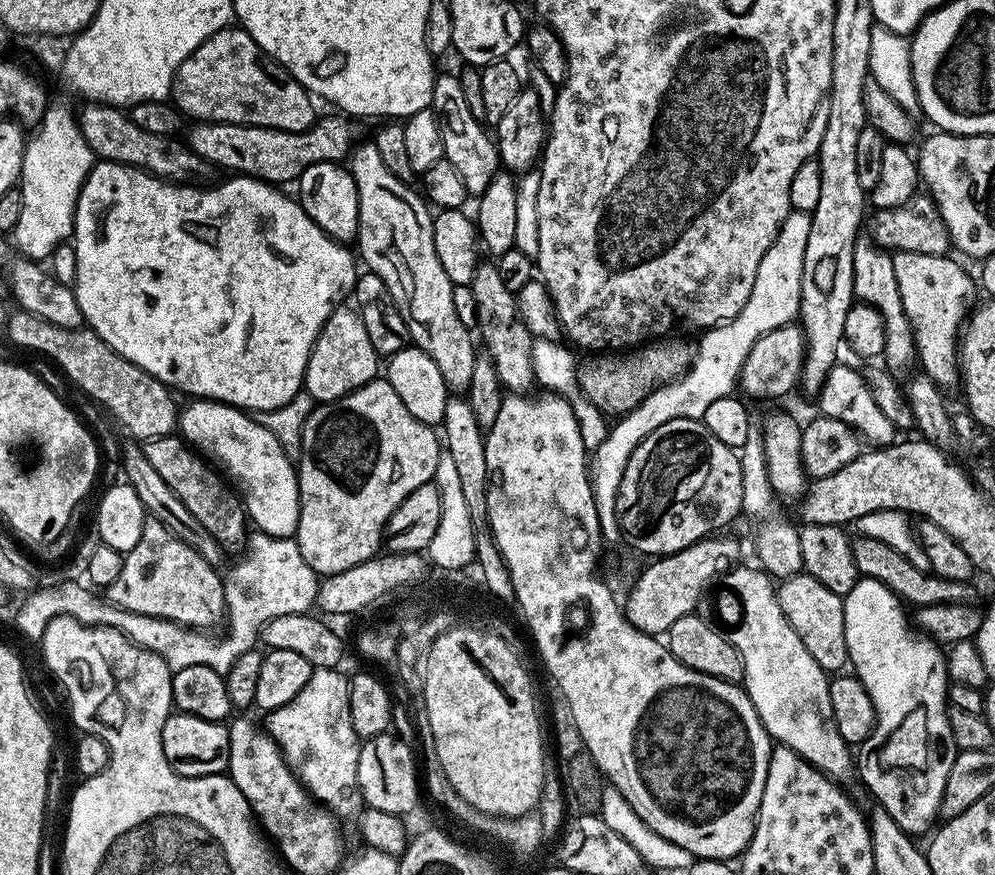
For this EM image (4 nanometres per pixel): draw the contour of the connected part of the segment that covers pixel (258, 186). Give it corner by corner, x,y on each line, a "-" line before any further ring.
93,163
76,203
74,291
78,306
82,306
85,325
97,332
102,342
106,342
106,346
110,346
115,352
122,354
122,358
134,362
134,366
146,370
146,374
158,378
177,393
189,392
187,395
192,398
219,400
222,404
230,404
233,408
247,410
249,413
274,410
278,406
286,406
286,402
290,402
294,394
301,392
312,347
326,318
330,318
332,311
341,302
347,301
344,300
347,296
349,299
353,295
358,260
353,249
352,252
348,249
351,247
327,236
308,217
299,199
292,197
291,200
284,193
287,191
243,174
236,174
228,179
232,180
221,179
215,186
208,187
173,184
170,180
160,180
141,168
132,168
129,164

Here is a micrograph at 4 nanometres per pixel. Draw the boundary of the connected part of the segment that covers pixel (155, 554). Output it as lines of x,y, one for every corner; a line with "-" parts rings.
148,518
142,526
138,546
124,553
118,582
106,589
109,605
139,615
172,620
187,629
212,630
225,619
223,579
210,562
167,529
162,522

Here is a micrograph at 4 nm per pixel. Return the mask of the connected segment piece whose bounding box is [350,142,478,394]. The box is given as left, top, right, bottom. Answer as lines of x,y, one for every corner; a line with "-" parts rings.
375,142
357,143
353,148
350,157
350,171
354,178
354,186
358,190
358,218
360,219
360,230
358,233
358,245
360,244
360,252
358,248
358,256
361,261
366,263
367,271
378,274
378,278
382,278
382,282
386,282
388,293
392,296
392,303
396,305
396,309
400,312
400,317
406,322
408,327
408,335
411,343
415,347
420,348
426,354
430,354
430,358
434,358
434,366
438,366
438,371
442,374
442,378
446,382
446,386
453,393
467,393
470,386
470,380
474,378
474,362
478,355
478,348
472,345
473,333
466,326
462,326
462,321
458,319
458,313
454,310
454,294
452,293
452,283
450,278
446,278
446,270
442,270
442,262
438,262
438,250
434,250
434,219
433,213
430,211
429,205
426,203
425,197
419,191
416,192
411,187
411,183
394,178
394,174
390,174
390,170
386,170
386,165
382,162
382,158
378,155
378,146

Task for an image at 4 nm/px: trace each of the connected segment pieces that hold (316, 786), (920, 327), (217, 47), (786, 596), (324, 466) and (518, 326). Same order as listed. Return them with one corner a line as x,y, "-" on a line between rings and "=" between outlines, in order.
339,667
313,668
310,682
306,682
306,686
302,686
302,690
298,690
298,694
294,694
294,698
286,702
286,706
278,706
267,713
266,731
280,747
280,751
284,753
284,761
295,772
301,784
308,789
312,799
337,817
343,818
352,815
355,817
362,808
360,783
356,773
362,741
354,730
354,722
350,722
349,677
343,676
340,671
=
898,252
892,256
894,273
897,275
898,289
902,298
902,306
905,308
906,318
909,319
909,324
912,327
912,333
916,339
916,354
918,357
919,367
922,369
923,375
928,376
940,387
941,390
949,390
948,388
957,387
960,380
960,370
958,367
958,337
970,315
970,309
973,307
974,299
972,295
978,292
978,284
972,276
959,264
956,260
951,260
951,255
945,254
942,256
935,256
934,254
918,254
917,252
=
239,26
218,30
218,34
206,38
206,42
198,46
198,50
186,57
172,80
170,100
187,119
189,116
189,121
205,124
246,124
277,128
283,132
305,132
318,119
318,111
312,105
313,97
279,62
260,49
258,42
250,38
246,29
=
799,574
779,581
776,597
782,606
782,614
786,614
786,622
790,622
790,626
794,626
794,634
802,638
802,646
810,650
810,658
814,658
814,662
818,662
825,672
839,673
843,669
840,667
848,664
844,602
841,596
834,594
834,590
826,590
818,578
=
386,378
372,380
366,386
362,386
337,400
317,403
312,409
310,418
306,418
306,426
302,430
302,442
300,443
300,455
298,457
300,517
298,518
298,530
294,539
297,546
300,547
302,558
321,577
326,577
338,574
342,570
350,570
350,566
358,566
358,562
366,562
371,556
377,555
382,548
384,528
388,524
390,514
394,514
394,510
398,510
398,506
402,501
410,496
414,490
418,490
418,486
429,483
435,477
436,467
441,458
442,440
438,435
437,429
418,422
418,418
414,418
410,414
410,410
406,410
406,405
402,402
402,398
398,398
398,394
394,391
394,386
390,386
390,382
=
479,263
470,284
478,307
477,331
484,339
483,351
491,357
498,370
501,385
508,390
528,390
536,384
532,365
533,335
519,317
517,297
507,290
493,263

